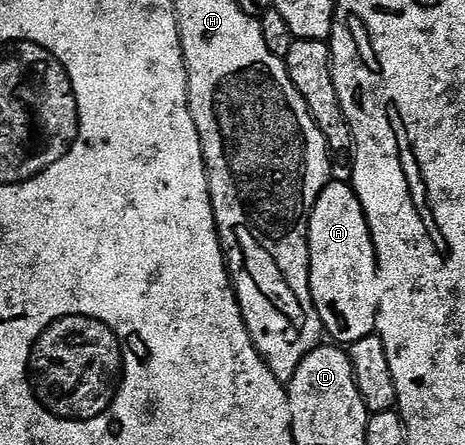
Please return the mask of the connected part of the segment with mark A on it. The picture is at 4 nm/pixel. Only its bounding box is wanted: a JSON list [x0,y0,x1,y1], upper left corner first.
[306,182,380,345]

